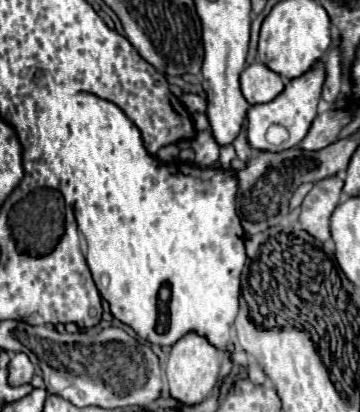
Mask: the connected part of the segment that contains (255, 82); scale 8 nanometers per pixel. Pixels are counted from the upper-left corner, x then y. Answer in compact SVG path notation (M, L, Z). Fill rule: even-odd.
M262 63L248 65L240 75L240 85L242 85L242 95L250 105L268 103L276 99L284 89L284 81L280 79L280 75L270 71Z

